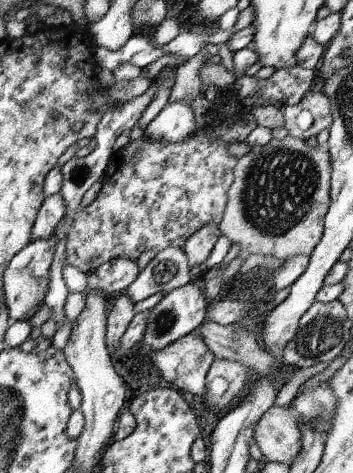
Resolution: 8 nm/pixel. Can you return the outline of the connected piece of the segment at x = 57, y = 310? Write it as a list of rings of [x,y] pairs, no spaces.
[[[66,235],[60,243],[56,243],[55,245],[53,262],[50,268],[48,293],[43,301],[51,308],[51,318],[55,321],[56,327],[59,327],[62,324],[62,321],[64,321],[65,311],[63,310],[63,307],[69,293],[62,275],[62,268],[66,262],[67,240],[68,236]]]

